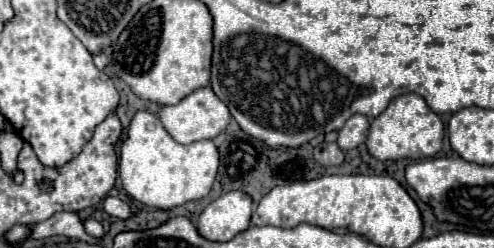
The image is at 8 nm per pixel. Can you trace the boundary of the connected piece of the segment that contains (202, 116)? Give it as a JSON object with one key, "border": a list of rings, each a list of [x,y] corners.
{"border":[[[202,87],[194,93],[190,93],[188,97],[184,97],[178,105],[162,107],[160,119],[162,119],[166,131],[172,135],[174,141],[194,143],[194,141],[200,141],[200,139],[214,139],[216,135],[220,135],[228,127],[232,117],[230,117],[228,107],[214,95],[214,91],[210,87]]]}

